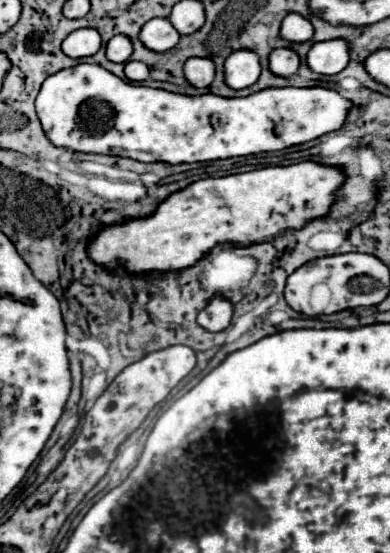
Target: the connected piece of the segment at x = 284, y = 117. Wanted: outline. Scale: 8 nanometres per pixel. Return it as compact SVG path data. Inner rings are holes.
M76 65L62 69L42 83L42 89L36 97L38 119L54 145L82 153L118 155L144 163L164 161L170 165L228 159L300 145L324 133L338 131L340 125L346 123L350 109L352 101L342 97L338 91L324 87L270 87L248 97L220 97L214 93L190 97L126 83L100 65Z

